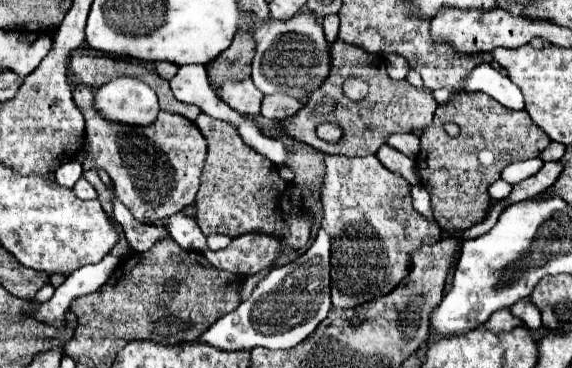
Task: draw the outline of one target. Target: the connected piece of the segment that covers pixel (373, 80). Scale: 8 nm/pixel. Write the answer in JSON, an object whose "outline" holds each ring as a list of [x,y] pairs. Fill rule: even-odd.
{"outline":[[[344,41],[332,43],[332,71],[318,91],[314,91],[308,103],[292,117],[282,123],[284,131],[322,153],[336,153],[346,157],[366,157],[374,155],[378,147],[384,145],[390,133],[410,133],[416,129],[426,129],[432,123],[434,111],[438,107],[430,89],[416,89],[408,81],[396,81],[386,73],[384,59],[380,55],[366,53],[360,47],[348,45]],[[348,79],[362,79],[368,83],[370,91],[364,99],[352,101],[344,95],[342,85]],[[322,123],[338,125],[344,135],[336,143],[326,143],[316,137],[316,127]]]}

